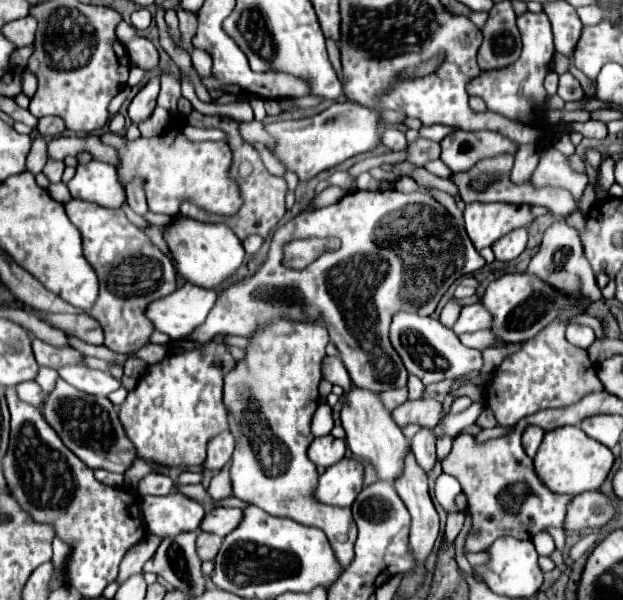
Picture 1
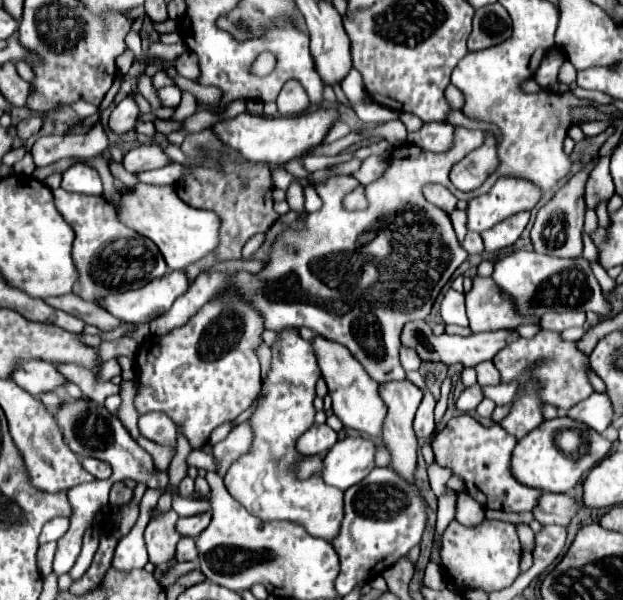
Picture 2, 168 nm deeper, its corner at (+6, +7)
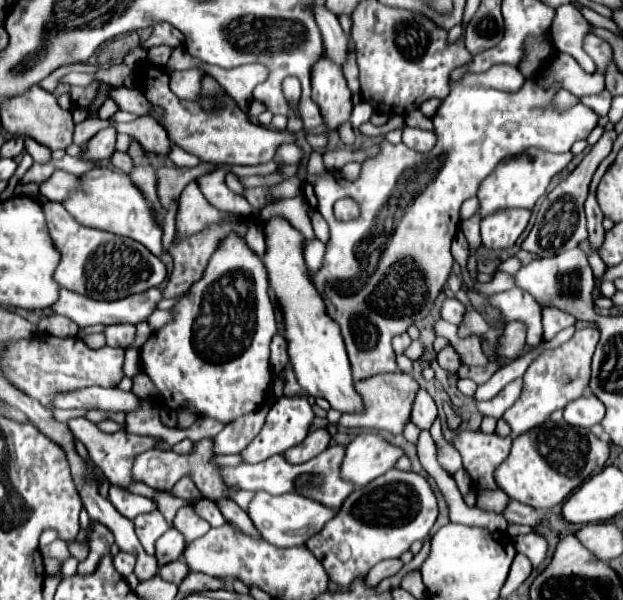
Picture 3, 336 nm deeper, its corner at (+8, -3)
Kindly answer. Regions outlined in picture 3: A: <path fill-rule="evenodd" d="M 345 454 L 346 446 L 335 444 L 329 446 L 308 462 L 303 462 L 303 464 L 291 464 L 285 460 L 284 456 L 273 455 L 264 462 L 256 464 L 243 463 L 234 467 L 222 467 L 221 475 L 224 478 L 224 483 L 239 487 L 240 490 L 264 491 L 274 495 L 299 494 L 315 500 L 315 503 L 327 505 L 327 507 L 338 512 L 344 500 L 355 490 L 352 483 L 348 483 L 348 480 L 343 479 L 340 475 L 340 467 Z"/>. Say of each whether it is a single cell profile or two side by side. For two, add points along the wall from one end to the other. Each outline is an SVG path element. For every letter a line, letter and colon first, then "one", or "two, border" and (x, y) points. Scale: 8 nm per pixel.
A: one

